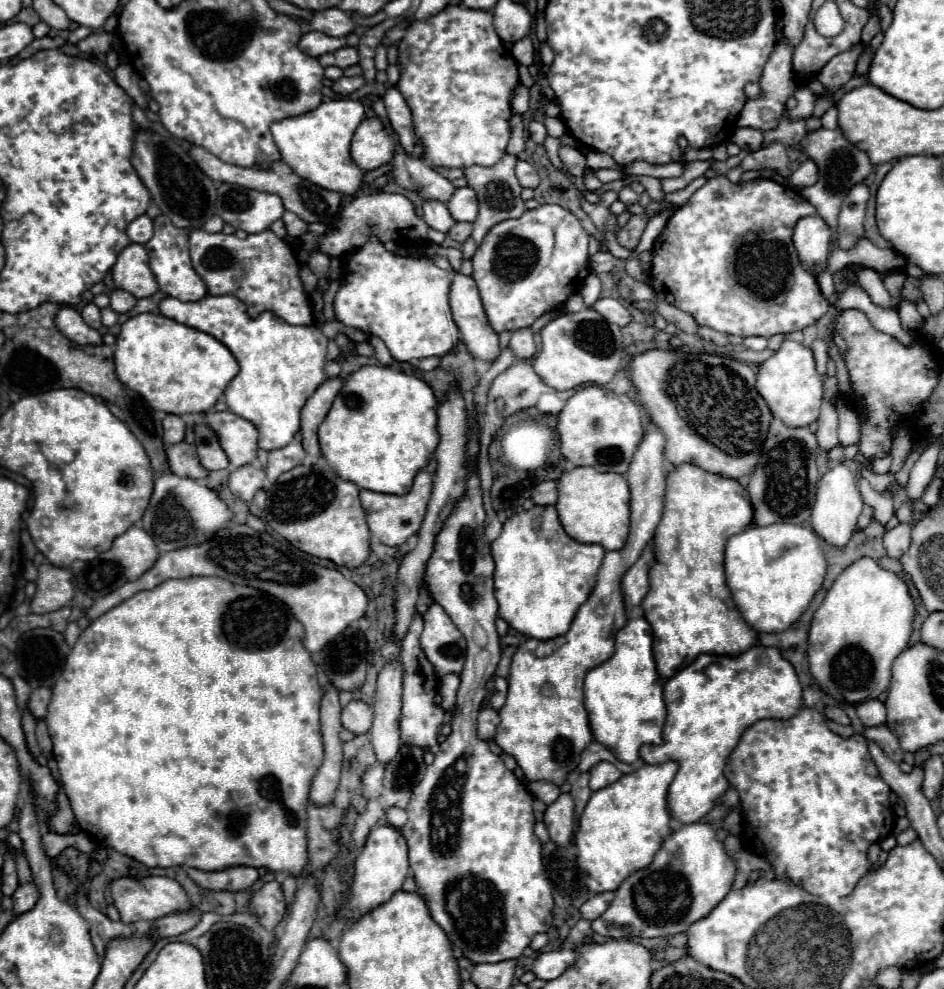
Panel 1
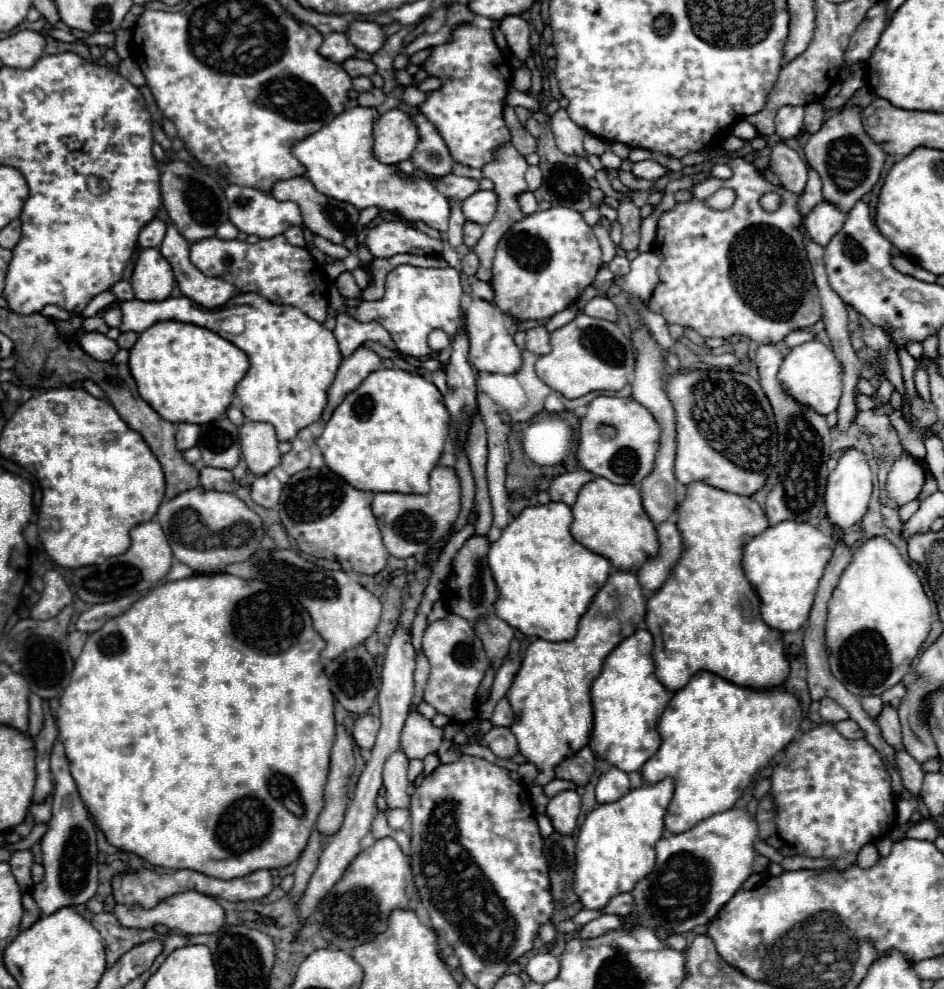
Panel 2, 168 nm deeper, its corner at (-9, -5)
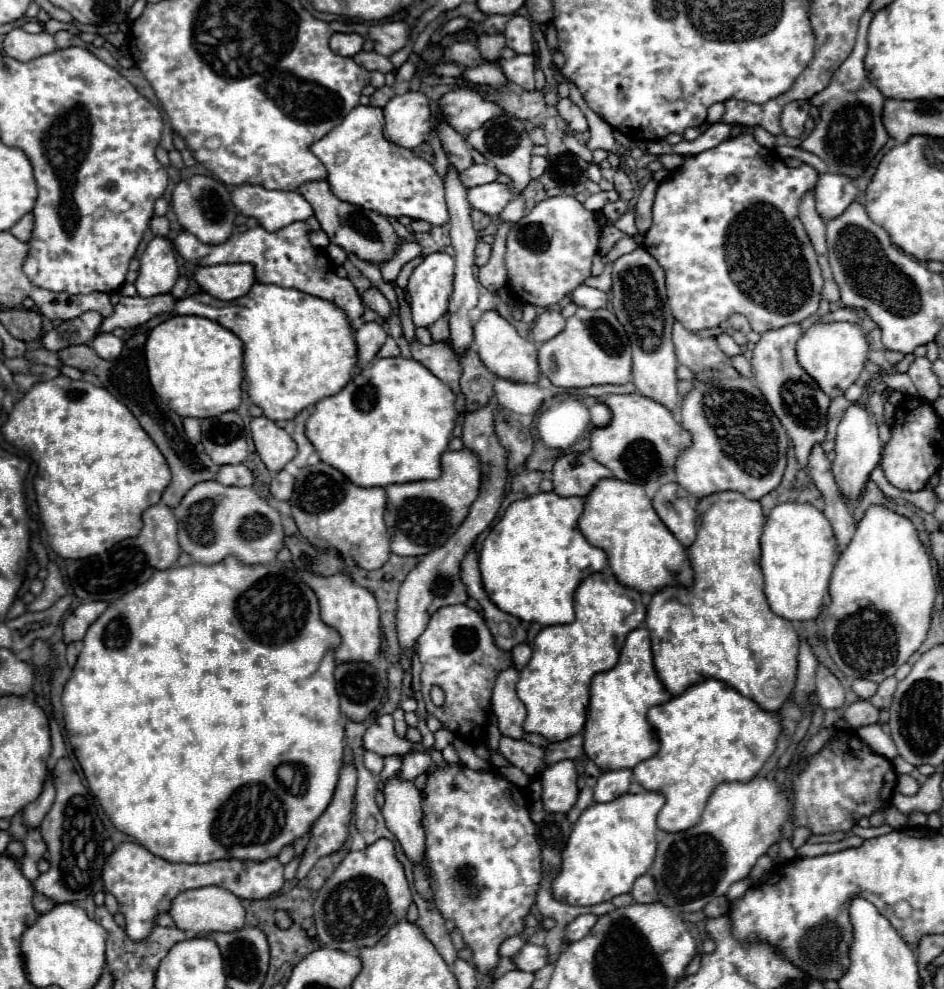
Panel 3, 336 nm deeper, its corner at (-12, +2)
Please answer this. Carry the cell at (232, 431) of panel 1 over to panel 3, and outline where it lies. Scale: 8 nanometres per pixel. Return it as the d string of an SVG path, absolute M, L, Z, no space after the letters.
M254 417L250 429L256 451L270 471L282 471L298 453L294 439L268 417Z

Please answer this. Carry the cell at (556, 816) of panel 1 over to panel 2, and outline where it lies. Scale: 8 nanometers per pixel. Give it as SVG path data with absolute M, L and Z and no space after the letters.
M565 790L549 800L547 816L559 834L563 834L563 836L573 834L573 830L577 826L577 816L579 816L579 804L581 804L581 800L575 790Z

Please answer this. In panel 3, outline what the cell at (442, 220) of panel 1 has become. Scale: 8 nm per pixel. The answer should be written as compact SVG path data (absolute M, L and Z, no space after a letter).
M358 105L348 117L310 149L326 165L332 193L352 205L376 211L384 217L424 219L434 227L450 221L444 183L436 169L412 149L384 139L384 115L378 107Z

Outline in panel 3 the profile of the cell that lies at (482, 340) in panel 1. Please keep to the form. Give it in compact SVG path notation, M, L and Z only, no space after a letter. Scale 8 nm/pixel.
M496 311L482 313L480 321L474 325L474 349L480 355L482 363L502 379L510 379L516 383L536 383L540 379L536 343L520 337L518 331Z

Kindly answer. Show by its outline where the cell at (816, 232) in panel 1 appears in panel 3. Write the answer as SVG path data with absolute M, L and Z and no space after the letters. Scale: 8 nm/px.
M822 173L818 177L816 189L816 211L824 221L840 215L858 195L856 185L850 177L840 173Z

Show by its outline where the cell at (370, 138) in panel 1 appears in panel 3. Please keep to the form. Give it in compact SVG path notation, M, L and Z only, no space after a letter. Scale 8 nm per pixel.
M420 91L394 95L384 107L384 117L386 139L408 149L424 143L432 129L430 99Z

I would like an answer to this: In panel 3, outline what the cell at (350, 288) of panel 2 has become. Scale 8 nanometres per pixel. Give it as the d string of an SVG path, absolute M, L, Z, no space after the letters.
M368 289L364 295L362 295L362 299L364 299L364 303L368 305L368 307L372 307L384 321L388 321L390 319L390 315L392 315L392 305L388 303L388 299L378 291L378 289Z

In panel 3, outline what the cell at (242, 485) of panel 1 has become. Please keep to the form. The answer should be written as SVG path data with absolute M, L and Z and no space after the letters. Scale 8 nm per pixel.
M280 471L272 483L270 483L270 491L276 499L280 501L288 501L292 491L294 491L294 477L288 473L288 471Z

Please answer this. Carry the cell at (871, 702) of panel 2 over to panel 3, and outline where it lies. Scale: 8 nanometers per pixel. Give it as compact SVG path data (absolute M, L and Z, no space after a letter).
M856 679L852 683L852 691L860 697L860 699L870 699L874 693L876 693L876 683L874 681L868 681L868 679Z

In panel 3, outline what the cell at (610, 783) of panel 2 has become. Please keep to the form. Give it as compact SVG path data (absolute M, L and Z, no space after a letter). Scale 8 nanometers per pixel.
M638 627L636 631L628 633L616 667L612 667L606 673L594 675L590 687L590 705L586 711L586 725L582 735L586 757L594 761L598 769L604 771L594 787L594 799L598 803L608 803L628 793L632 781L630 769L634 769L640 761L646 761L656 755L660 745L658 739L654 737L652 727L646 721L646 713L650 707L670 701L670 697L672 695L662 687L662 683L654 673L650 633L646 627Z

